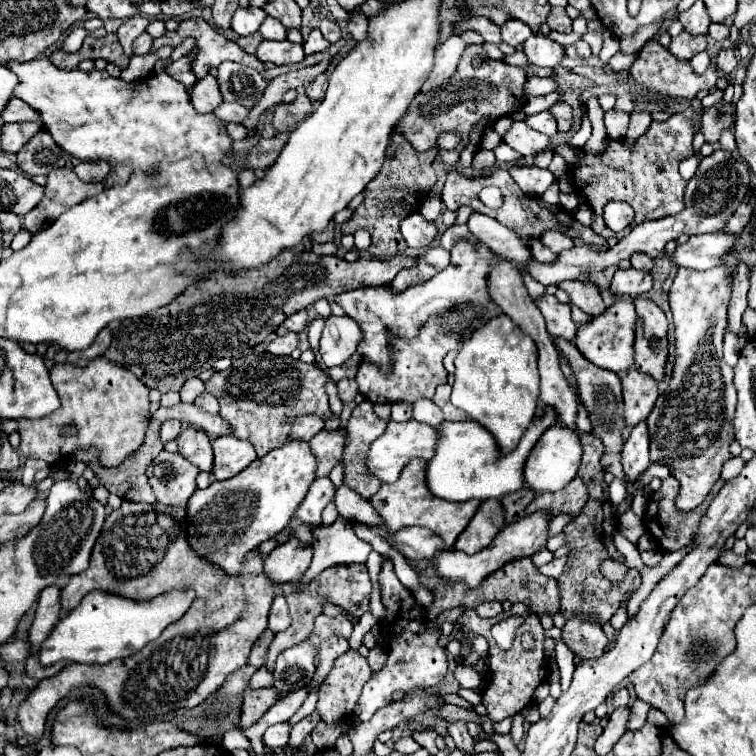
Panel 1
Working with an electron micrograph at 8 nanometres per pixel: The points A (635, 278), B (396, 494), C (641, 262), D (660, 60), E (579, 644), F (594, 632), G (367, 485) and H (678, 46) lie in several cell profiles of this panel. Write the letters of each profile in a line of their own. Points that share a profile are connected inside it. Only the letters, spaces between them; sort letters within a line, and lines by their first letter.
A
B
C
D
E F
G
H

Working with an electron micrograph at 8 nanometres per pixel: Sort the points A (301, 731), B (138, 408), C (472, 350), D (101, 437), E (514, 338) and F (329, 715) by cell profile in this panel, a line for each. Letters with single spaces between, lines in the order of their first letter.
A
B D
C E
F

